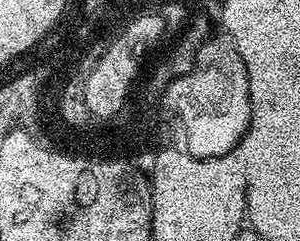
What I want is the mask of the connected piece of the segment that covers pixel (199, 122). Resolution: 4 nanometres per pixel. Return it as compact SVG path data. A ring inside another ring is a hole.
M209 39L200 49L201 57L197 59L194 68L186 75L171 81L167 85L166 91L172 94L172 103L176 106L176 114L180 124L192 124L187 132L184 133L184 139L187 140L186 149L188 153L196 158L217 158L225 155L240 142L240 138L248 130L250 108L249 108L249 80L243 68L229 70L228 67L237 61L235 49L231 48L229 43L222 43ZM203 90L212 90L212 100L214 108L220 108L220 112L212 112L212 116L200 116L204 114L202 102L205 98L198 95ZM238 110L244 110L242 116L232 116L238 114ZM230 114L230 116L222 116Z

